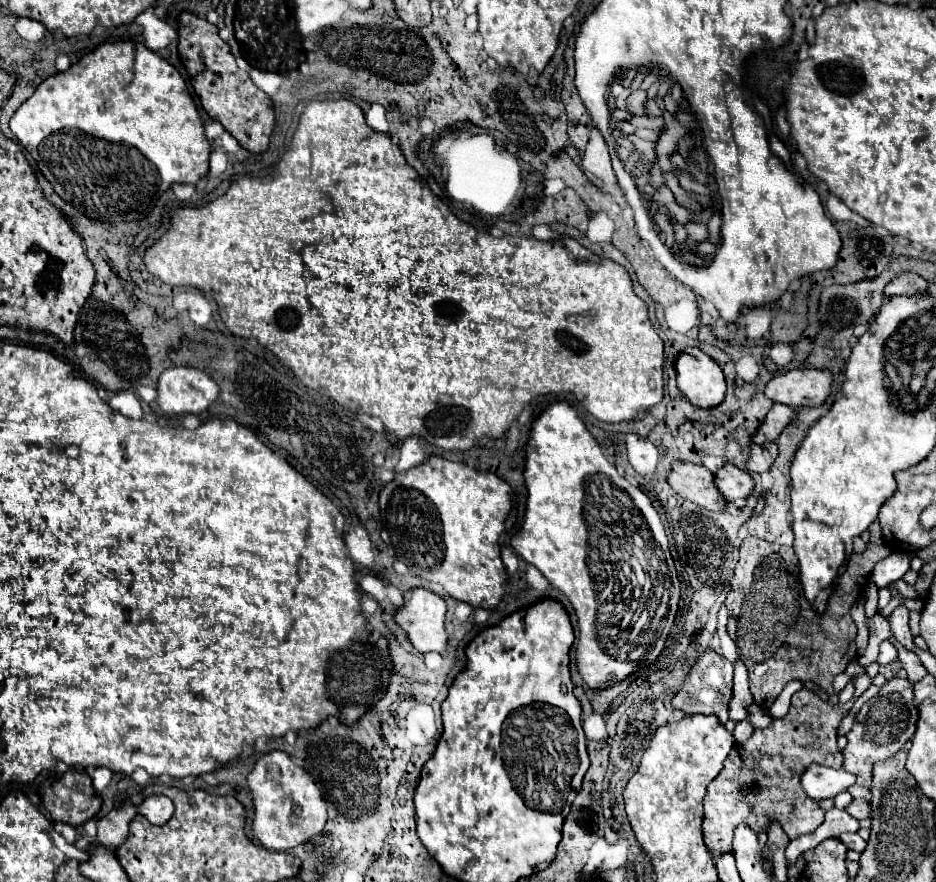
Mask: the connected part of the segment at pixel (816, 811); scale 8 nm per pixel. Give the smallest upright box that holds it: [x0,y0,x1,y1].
[703,689,853,861]

